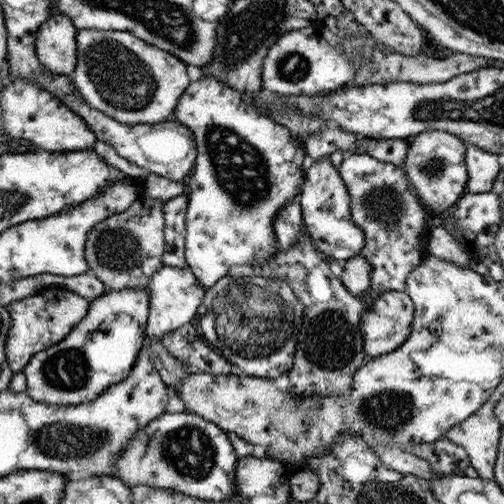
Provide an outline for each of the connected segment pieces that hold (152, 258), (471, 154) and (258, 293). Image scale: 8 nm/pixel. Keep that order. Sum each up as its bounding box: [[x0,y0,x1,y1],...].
[[84,195,163,289],[464,143,498,194],[199,276,304,380]]

